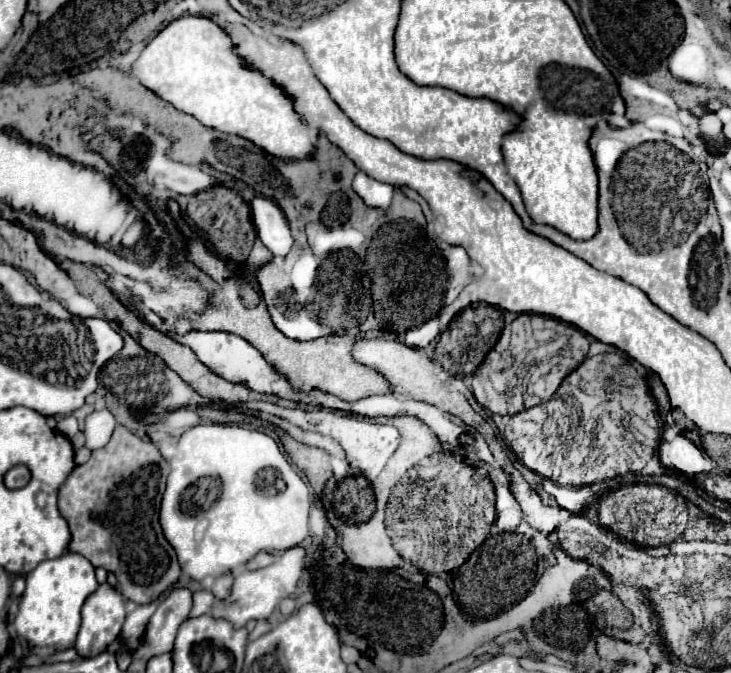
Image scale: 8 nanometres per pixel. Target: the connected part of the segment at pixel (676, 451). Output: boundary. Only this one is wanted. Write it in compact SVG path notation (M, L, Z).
M675 434L667 454L667 468L675 468L687 474L711 472L711 458L695 446L687 436Z

